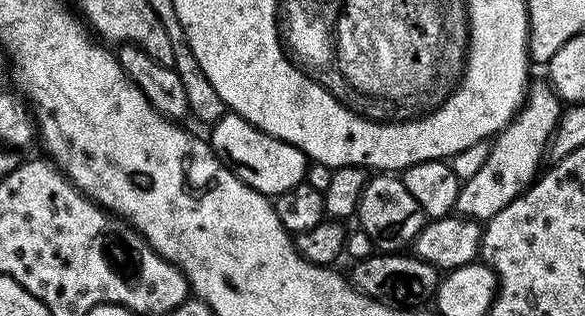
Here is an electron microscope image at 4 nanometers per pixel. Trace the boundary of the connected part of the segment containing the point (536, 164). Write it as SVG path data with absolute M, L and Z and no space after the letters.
M531 84L518 114L493 138L494 146L487 151L482 166L470 178L462 181L460 195L456 195L454 213L459 217L469 217L471 221L485 223L526 192L543 168L546 145L558 126L558 120L562 118L563 108L563 102L549 84Z

